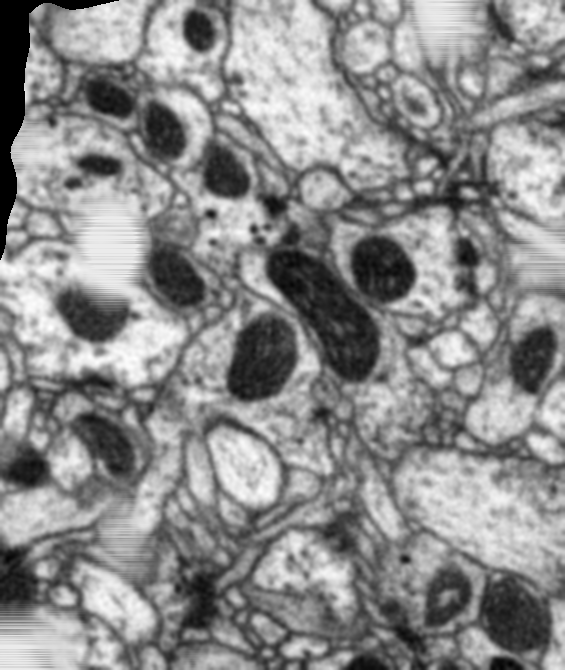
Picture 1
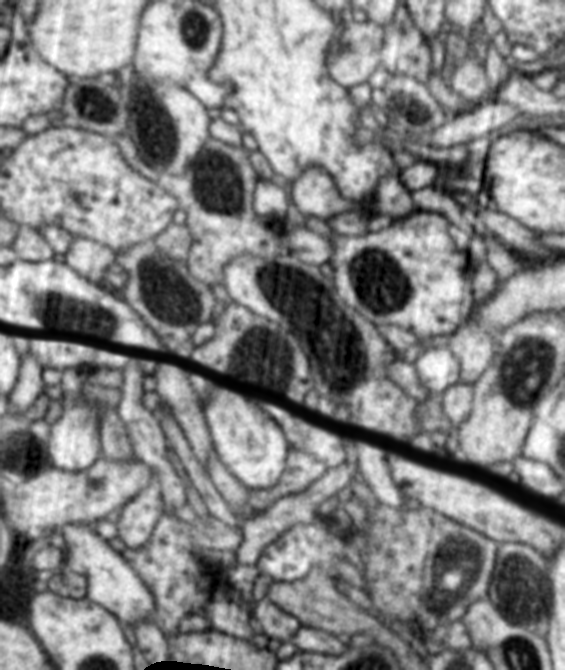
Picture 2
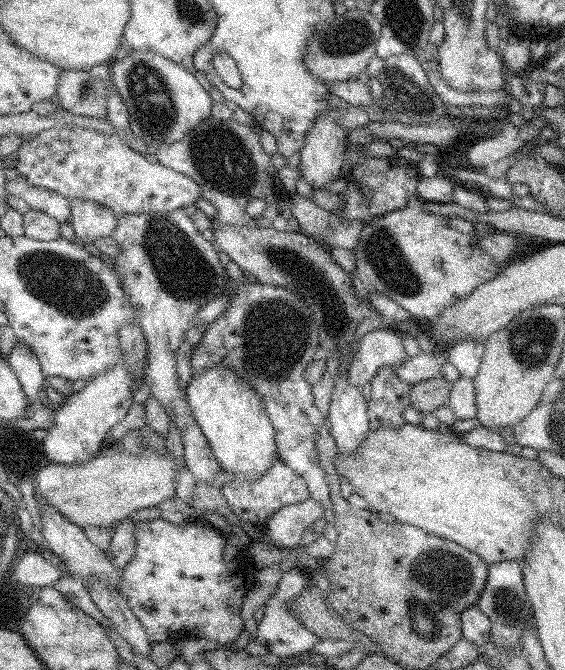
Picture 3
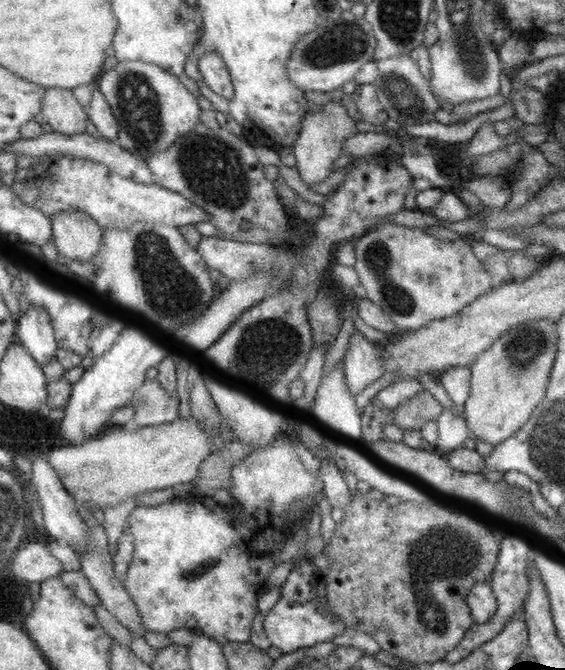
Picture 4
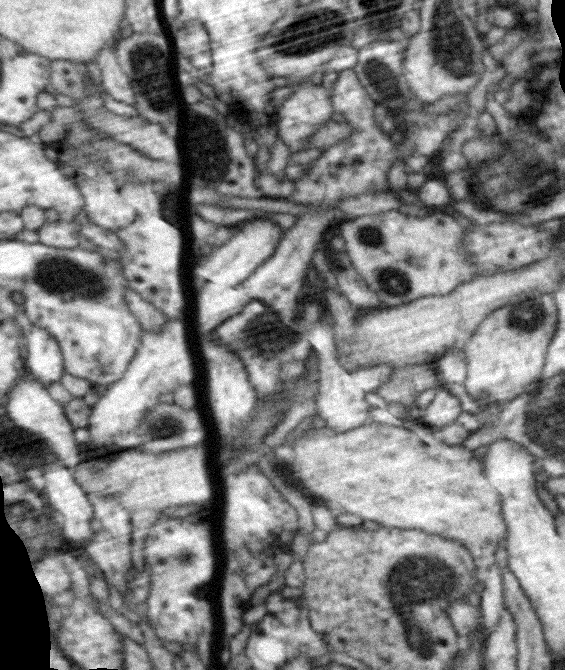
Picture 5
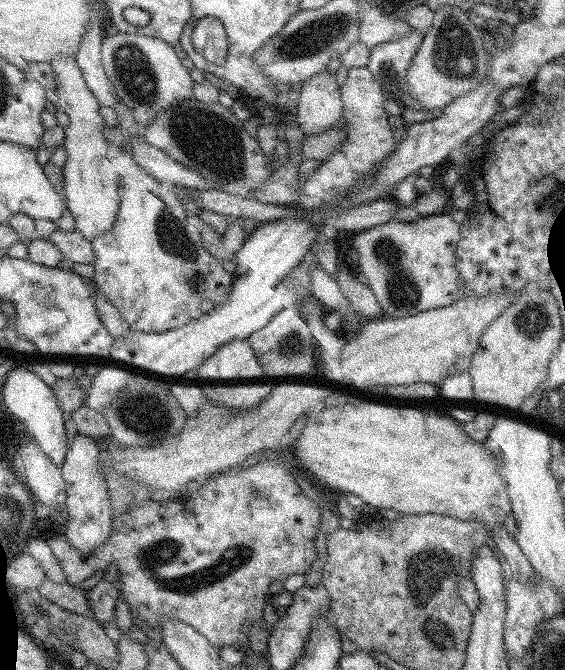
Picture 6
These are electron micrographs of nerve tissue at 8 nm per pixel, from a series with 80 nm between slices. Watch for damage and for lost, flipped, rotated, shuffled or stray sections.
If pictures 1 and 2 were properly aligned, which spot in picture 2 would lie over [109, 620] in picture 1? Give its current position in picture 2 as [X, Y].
[113, 609]

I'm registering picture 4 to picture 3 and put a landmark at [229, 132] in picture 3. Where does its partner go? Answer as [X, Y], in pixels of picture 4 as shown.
[220, 148]

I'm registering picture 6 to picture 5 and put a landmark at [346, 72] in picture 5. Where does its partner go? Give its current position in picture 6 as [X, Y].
[360, 72]

